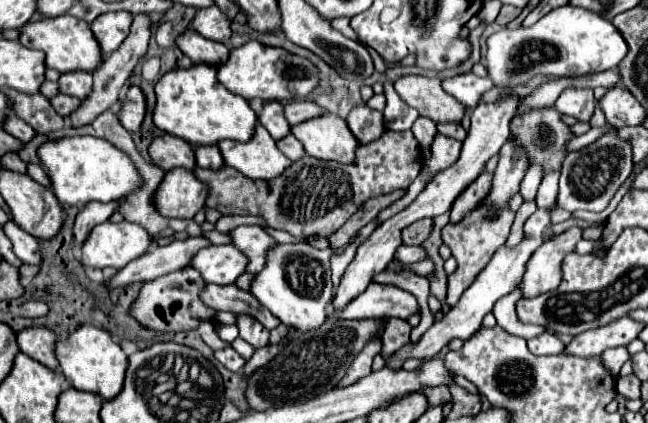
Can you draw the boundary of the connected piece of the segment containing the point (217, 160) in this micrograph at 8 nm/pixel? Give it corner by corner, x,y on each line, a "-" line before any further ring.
196,146
194,154
196,154
196,166
200,168
218,170
224,164
218,146

